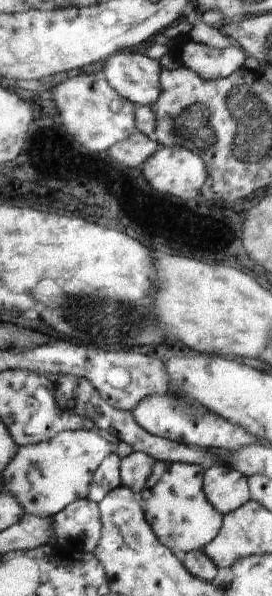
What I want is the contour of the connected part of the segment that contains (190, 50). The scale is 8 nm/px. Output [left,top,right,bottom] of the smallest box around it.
[179,39,247,80]

